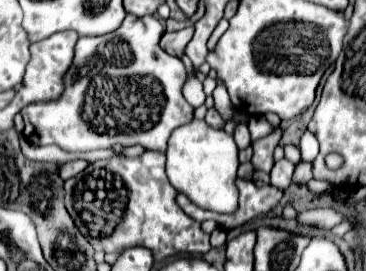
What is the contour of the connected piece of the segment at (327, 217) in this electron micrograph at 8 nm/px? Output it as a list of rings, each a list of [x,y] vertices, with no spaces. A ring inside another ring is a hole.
[[[312,208],[312,210],[298,214],[298,222],[314,224],[314,226],[320,226],[320,228],[334,228],[344,220],[348,220],[348,216],[334,210],[334,208]]]

